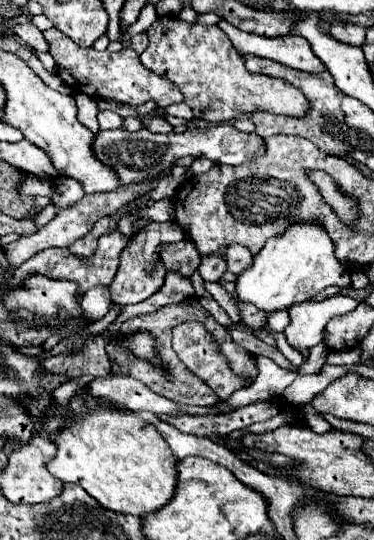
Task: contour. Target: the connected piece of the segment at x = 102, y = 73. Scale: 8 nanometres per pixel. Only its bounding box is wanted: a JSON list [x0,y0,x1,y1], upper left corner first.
[43,29,183,107]

